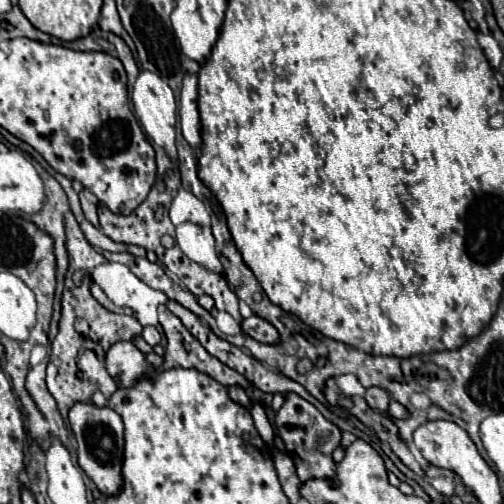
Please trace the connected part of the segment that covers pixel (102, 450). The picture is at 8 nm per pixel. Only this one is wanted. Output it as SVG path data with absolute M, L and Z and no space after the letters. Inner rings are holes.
M75 404L69 412L71 430L77 440L77 456L83 472L93 480L99 492L109 498L123 490L123 420L111 408L99 408L93 404Z

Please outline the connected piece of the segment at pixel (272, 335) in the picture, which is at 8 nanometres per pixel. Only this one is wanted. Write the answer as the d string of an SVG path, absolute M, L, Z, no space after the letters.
M255 314L251 318L245 318L241 322L241 328L243 328L243 332L247 336L251 336L251 338L255 338L259 342L265 342L265 344L277 344L279 342L277 330L267 320L263 320L263 318L255 316Z

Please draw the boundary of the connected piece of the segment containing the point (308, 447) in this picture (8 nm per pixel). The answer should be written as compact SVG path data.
M289 392L285 394L283 406L275 412L275 428L285 442L287 454L295 462L301 484L313 478L323 478L337 486L337 464L333 460L333 450L341 444L341 430L333 422L329 422L311 402L303 400L295 392Z

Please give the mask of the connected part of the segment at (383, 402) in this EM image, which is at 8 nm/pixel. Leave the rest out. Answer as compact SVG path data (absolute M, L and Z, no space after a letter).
M373 386L373 388L367 388L365 400L367 400L367 404L369 404L371 408L375 408L375 410L379 410L379 412L387 412L389 402L391 402L391 396L389 396L383 388Z

